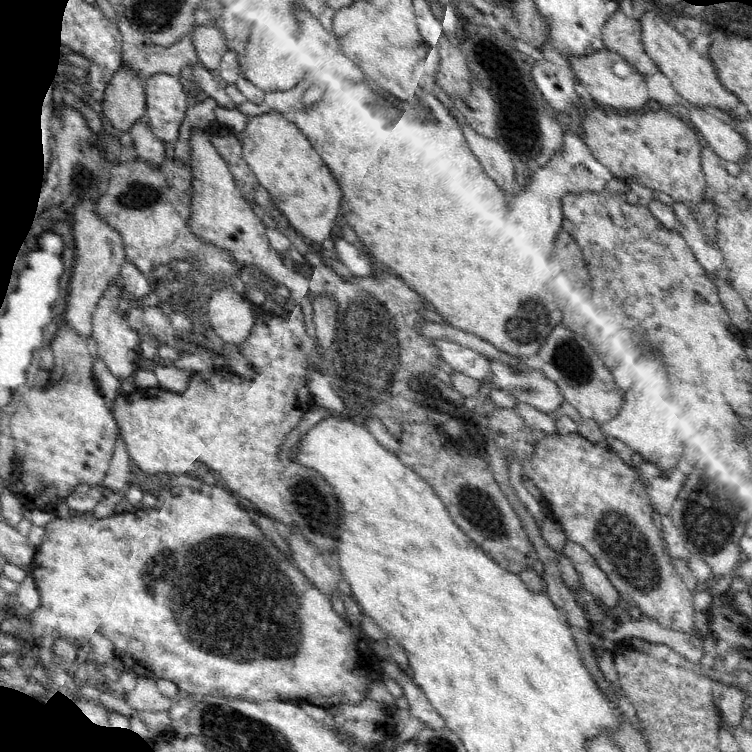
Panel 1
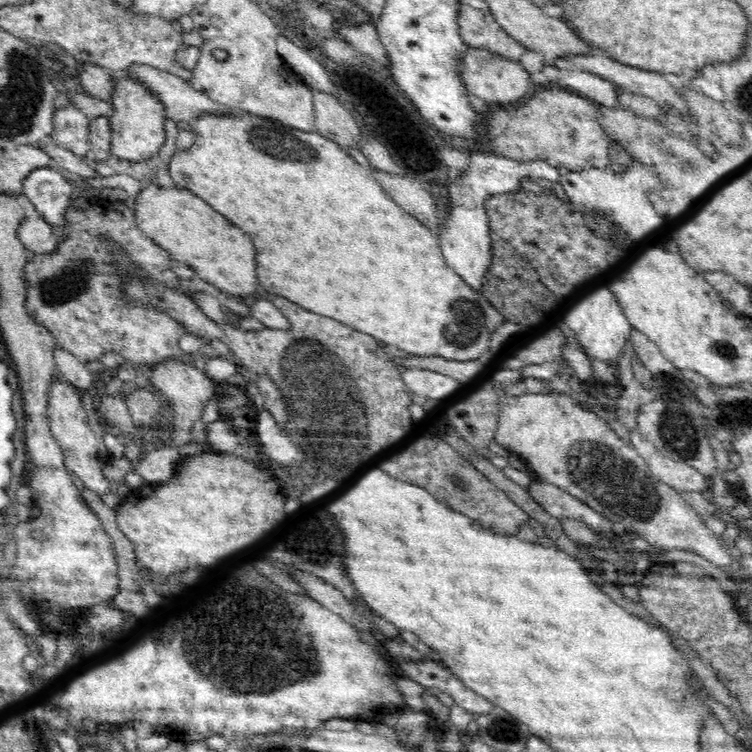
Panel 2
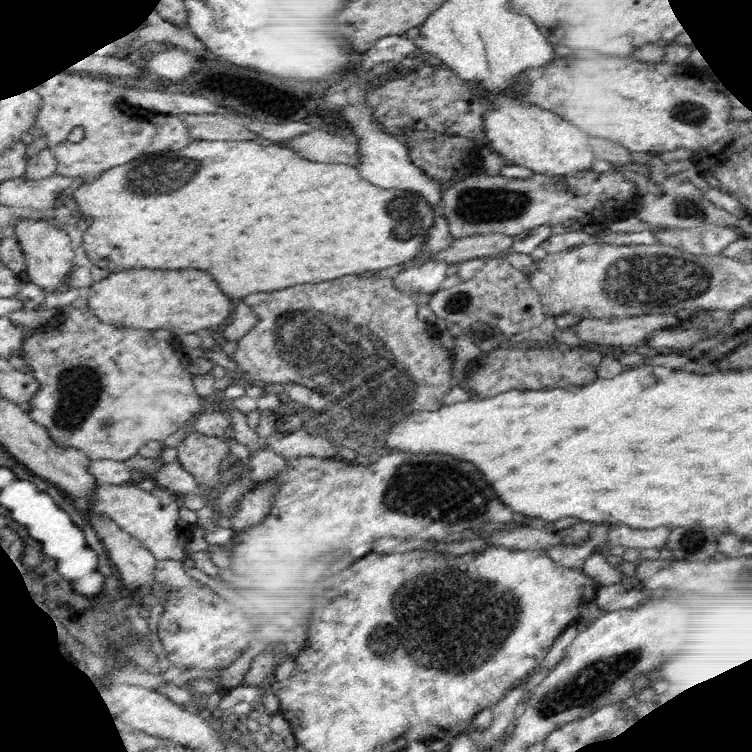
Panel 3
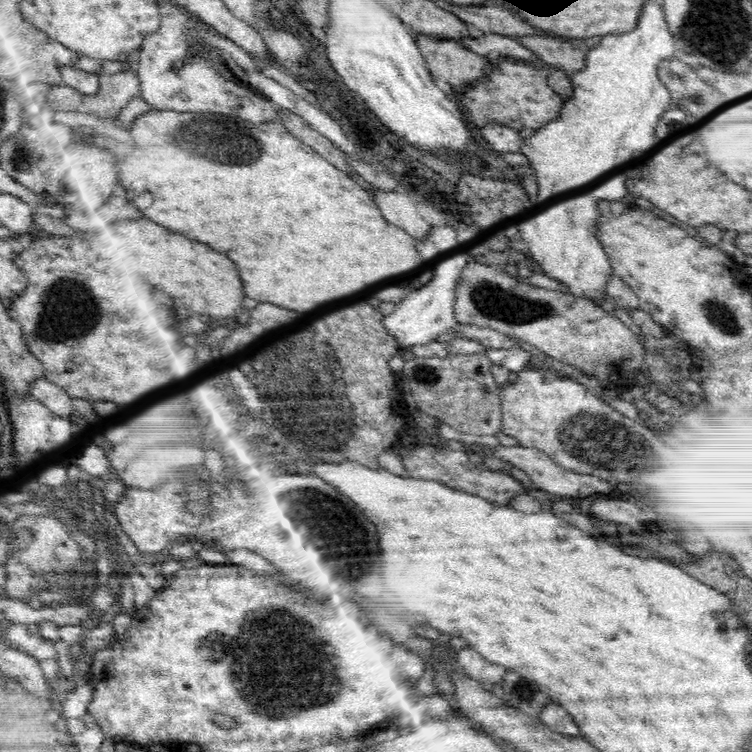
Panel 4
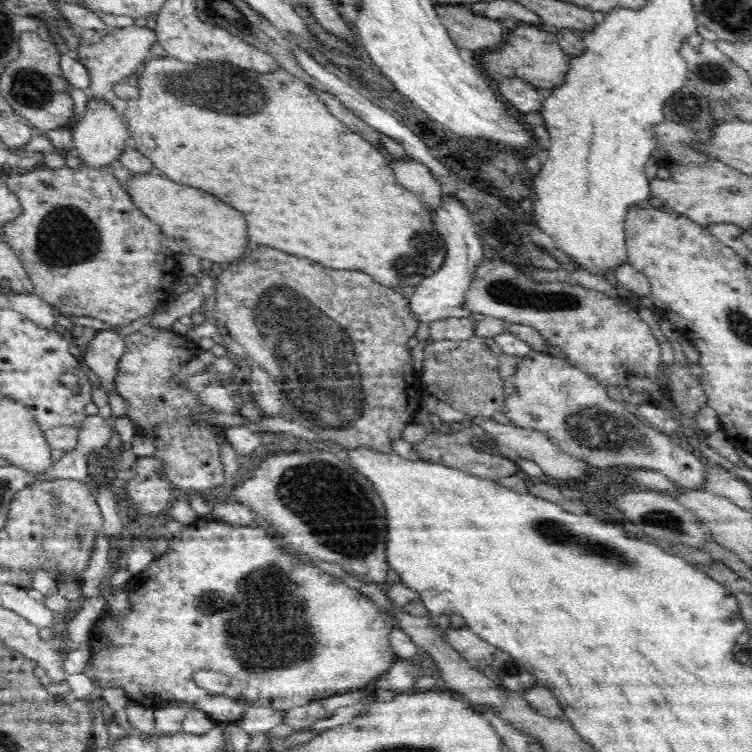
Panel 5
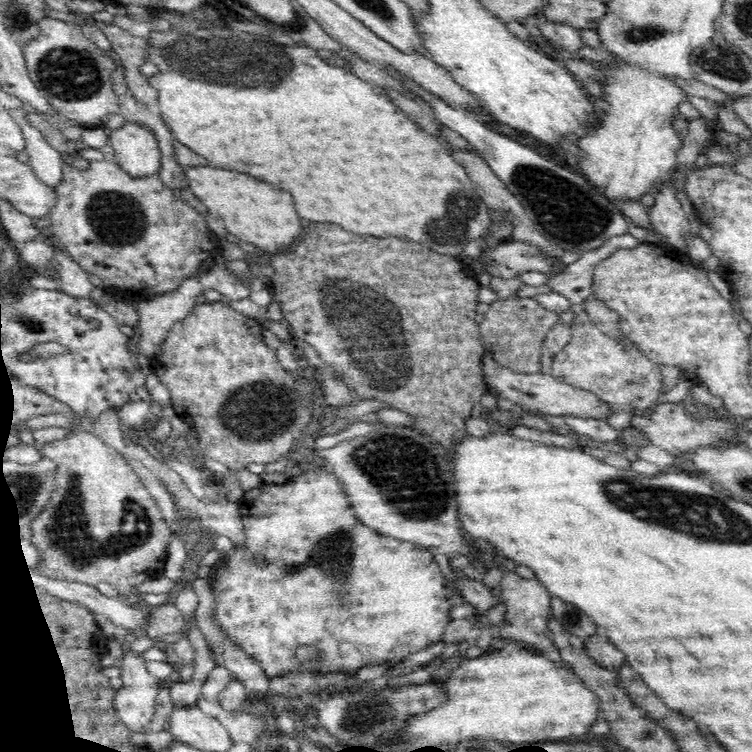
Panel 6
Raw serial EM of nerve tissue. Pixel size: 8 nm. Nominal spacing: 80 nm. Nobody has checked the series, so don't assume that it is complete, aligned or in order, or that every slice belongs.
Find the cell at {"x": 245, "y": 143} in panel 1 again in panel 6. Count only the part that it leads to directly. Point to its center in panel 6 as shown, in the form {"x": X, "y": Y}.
{"x": 239, "y": 200}

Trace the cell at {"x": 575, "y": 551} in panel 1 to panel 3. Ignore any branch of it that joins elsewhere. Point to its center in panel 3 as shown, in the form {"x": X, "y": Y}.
{"x": 610, "y": 332}

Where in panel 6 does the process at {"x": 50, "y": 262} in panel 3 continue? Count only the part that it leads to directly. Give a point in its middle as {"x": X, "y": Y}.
{"x": 136, "y": 148}

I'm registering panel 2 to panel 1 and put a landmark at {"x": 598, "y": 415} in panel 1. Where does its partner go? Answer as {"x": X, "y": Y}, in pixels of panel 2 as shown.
{"x": 536, "y": 351}

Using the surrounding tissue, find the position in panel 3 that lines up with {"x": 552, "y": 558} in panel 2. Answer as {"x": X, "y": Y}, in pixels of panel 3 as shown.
{"x": 645, "y": 374}

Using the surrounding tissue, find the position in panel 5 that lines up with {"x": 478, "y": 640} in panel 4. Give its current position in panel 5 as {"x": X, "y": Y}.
{"x": 473, "y": 620}

